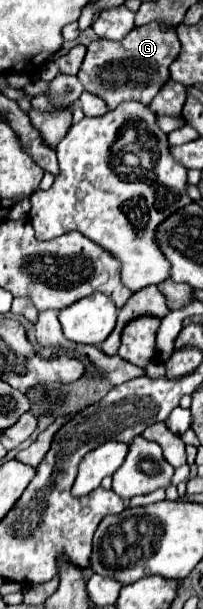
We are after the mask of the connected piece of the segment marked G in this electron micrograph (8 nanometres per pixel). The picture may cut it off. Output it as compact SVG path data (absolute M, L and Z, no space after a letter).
M156 23L134 27L128 37L124 37L124 41L92 41L88 45L78 79L82 81L86 91L92 91L102 97L108 103L108 109L116 109L116 105L130 99L150 105L160 87L168 81L168 67L178 57L178 53L180 41L176 37L176 29L162 29Z

